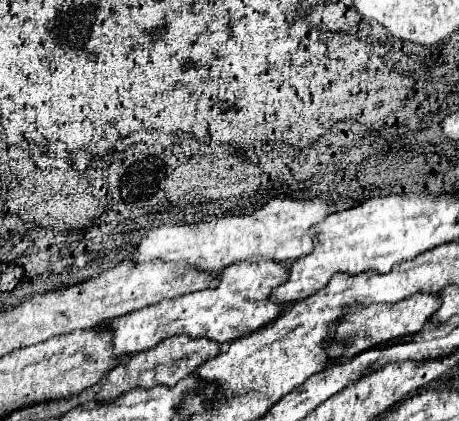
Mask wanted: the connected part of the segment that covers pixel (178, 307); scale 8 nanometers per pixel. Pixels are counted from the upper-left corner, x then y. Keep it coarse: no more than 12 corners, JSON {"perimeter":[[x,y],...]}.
{"perimeter":[[232,263],[216,287],[106,323],[118,357],[188,335],[230,343],[282,313],[288,265]]}

